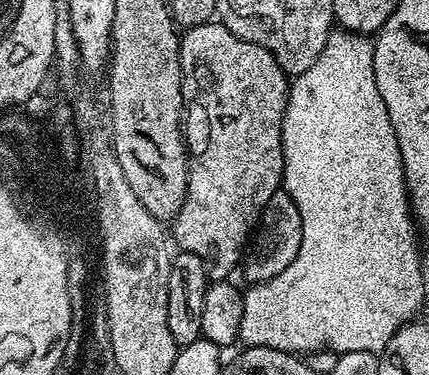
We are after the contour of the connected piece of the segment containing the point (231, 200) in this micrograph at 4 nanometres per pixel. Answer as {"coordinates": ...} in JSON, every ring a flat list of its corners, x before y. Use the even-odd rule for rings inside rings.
{"coordinates":[[219,21,203,22,200,26,187,27,186,33,180,38,180,49,182,50,182,80,186,84,186,89,182,96,187,96,188,106,184,109,184,126,188,129,184,141,187,145,188,155,188,194,185,202,176,218,170,222,170,234,180,245,179,249,185,254,193,254,201,258,208,268,209,279,224,280,229,277,232,269,239,267,242,262,242,255,250,242,250,235,256,229,260,214,263,211,270,196,276,190,281,189,284,180,284,153,282,152,282,120,284,119,284,109,288,106,288,87,290,85,289,75,278,64,278,60,266,49,258,44,250,44,234,32,230,32]]}

